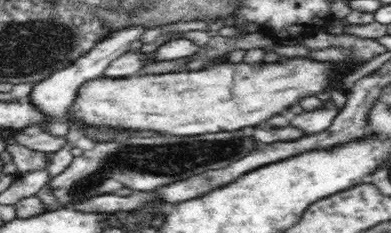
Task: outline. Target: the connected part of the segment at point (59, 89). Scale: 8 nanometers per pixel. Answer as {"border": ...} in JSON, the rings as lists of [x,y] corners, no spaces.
{"border":[[[129,27],[128,29],[121,29],[115,31],[104,39],[101,43],[98,43],[88,54],[81,56],[77,62],[73,62],[69,68],[61,70],[61,72],[55,72],[53,76],[49,76],[47,80],[39,82],[33,92],[31,92],[31,102],[49,116],[49,124],[45,127],[45,132],[55,137],[64,137],[69,131],[70,124],[65,122],[65,114],[67,110],[71,108],[73,100],[75,100],[75,92],[77,88],[87,82],[87,80],[93,80],[93,78],[99,78],[103,76],[103,70],[113,62],[113,60],[119,58],[123,54],[126,54],[129,49],[129,44],[133,41],[137,41],[145,32],[145,27]]]}

